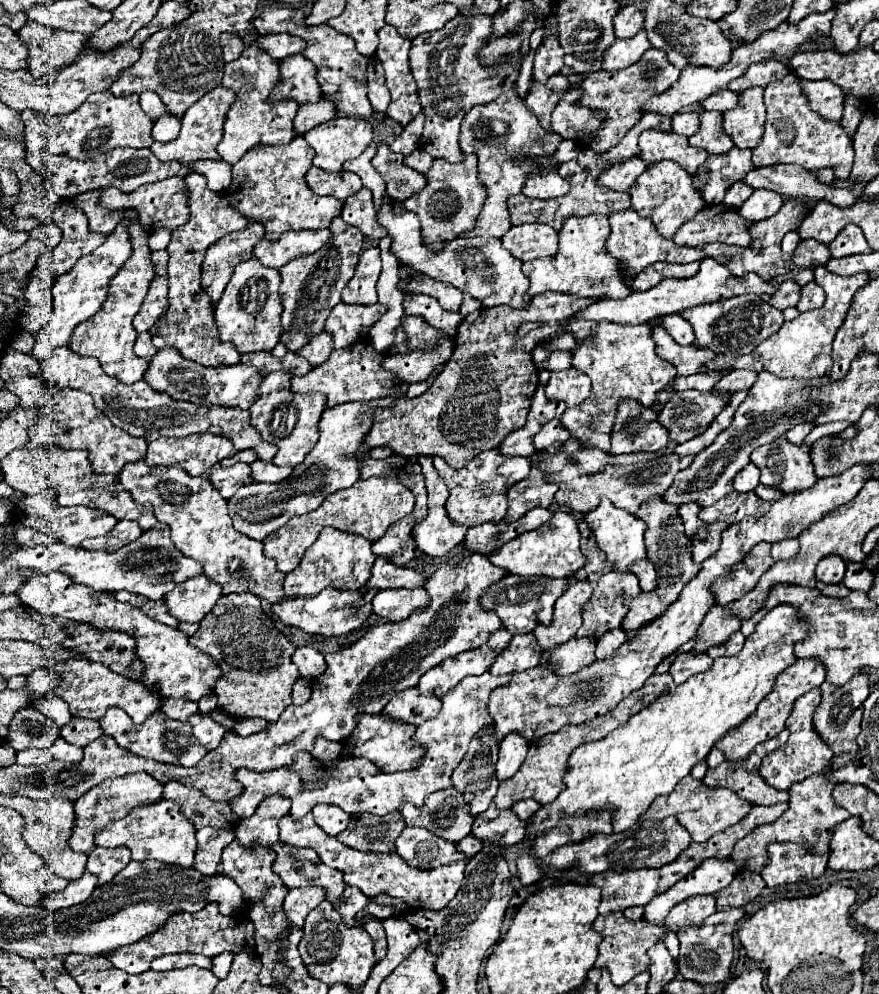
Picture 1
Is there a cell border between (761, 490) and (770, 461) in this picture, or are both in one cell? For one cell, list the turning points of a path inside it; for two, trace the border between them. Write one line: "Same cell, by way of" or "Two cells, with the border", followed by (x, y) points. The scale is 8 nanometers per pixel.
Two cells, with the border (760, 484), (771, 486), (772, 488), (779, 488), (780, 492), (783, 492), (784, 494)

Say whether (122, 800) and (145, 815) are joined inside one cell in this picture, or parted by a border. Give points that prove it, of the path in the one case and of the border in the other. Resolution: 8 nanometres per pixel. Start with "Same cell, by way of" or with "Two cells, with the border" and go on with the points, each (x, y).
Two cells, with the border (96, 846), (95, 837), (101, 829), (105, 829), (105, 827), (115, 824), (115, 821), (123, 819), (135, 807), (155, 804), (162, 798)

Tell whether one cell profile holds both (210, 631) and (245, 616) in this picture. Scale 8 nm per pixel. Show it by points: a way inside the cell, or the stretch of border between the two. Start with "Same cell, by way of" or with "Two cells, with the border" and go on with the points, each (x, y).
Same cell, by way of (209, 636)

